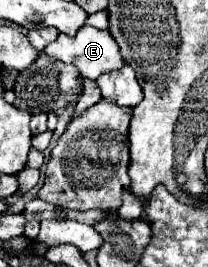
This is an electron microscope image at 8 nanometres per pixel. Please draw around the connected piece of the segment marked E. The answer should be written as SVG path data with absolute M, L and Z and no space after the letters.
M81 26L75 36L59 34L45 52L65 64L75 64L81 76L91 80L125 66L109 30L97 30L91 26Z

